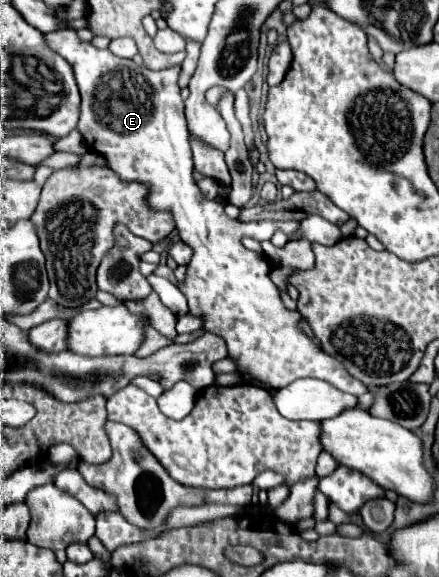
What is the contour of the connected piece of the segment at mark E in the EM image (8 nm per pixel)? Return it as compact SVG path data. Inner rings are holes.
M70 28L60 30L60 34L46 34L44 38L48 46L54 52L58 52L64 60L68 60L68 64L74 70L76 84L82 96L78 130L84 136L90 150L94 152L98 150L108 160L108 166L114 172L118 172L124 180L146 182L146 186L150 188L148 202L152 208L168 210L174 214L182 242L186 242L192 248L192 258L186 266L186 282L180 284L184 286L180 290L188 298L190 314L204 314L204 330L218 334L226 340L228 354L238 362L238 370L248 372L262 382L268 382L272 388L284 388L298 378L318 378L354 396L364 394L368 388L362 382L356 382L356 378L352 378L344 370L344 366L336 362L336 358L324 354L324 350L320 350L320 346L314 340L310 340L298 330L300 314L288 310L282 304L280 290L270 280L270 272L272 272L270 260L264 254L246 250L240 242L242 236L272 236L278 230L284 232L284 226L280 226L280 222L234 222L226 216L222 204L204 198L204 194L200 192L192 176L194 166L192 166L188 130L184 122L184 100L176 84L180 66L152 72L146 66L136 66L132 60L114 56L108 48L100 50L90 42L80 40L78 34Z

